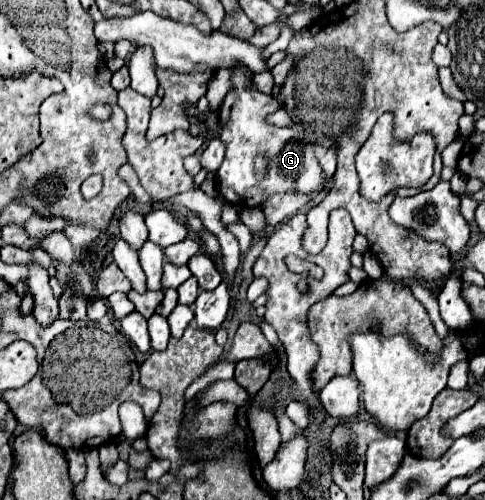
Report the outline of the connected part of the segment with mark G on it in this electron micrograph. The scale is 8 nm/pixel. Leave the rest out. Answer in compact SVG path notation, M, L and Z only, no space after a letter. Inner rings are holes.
M232 68L232 90L226 94L220 110L220 140L226 144L226 156L222 166L218 168L218 188L226 202L244 208L256 208L264 200L264 196L272 194L304 194L314 196L324 190L328 182L320 162L314 152L318 148L316 142L304 142L306 134L302 126L276 126L266 120L266 116L274 114L282 108L282 102L270 94L262 94L254 82L252 72L246 68ZM276 130L292 130L292 140ZM262 156L268 162L268 170L264 178L254 174L254 162Z

